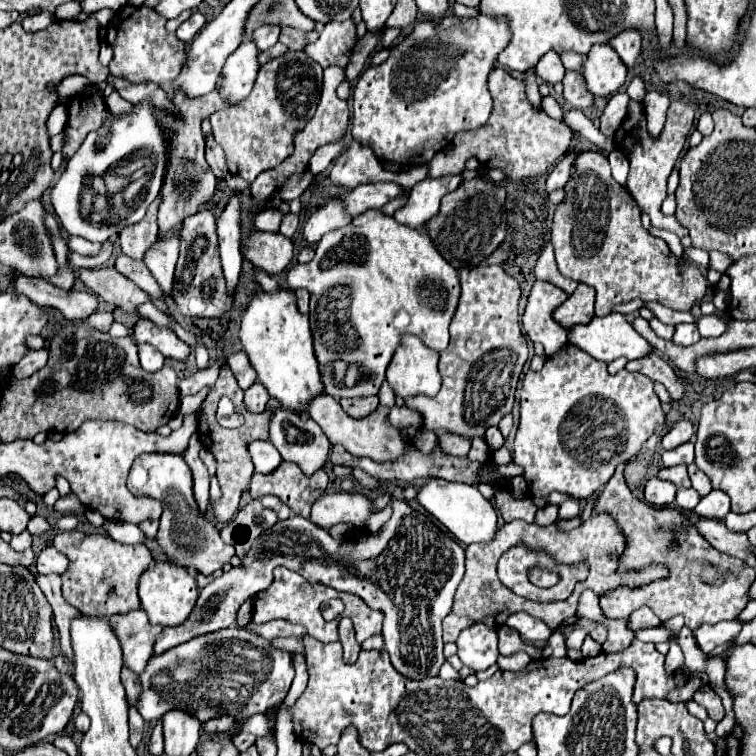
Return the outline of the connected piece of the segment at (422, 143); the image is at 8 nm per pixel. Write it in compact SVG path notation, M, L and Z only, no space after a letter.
M479 14L477 18L469 18L467 22L461 18L455 22L455 16L447 16L437 28L433 28L431 20L419 20L413 28L413 32L409 36L403 38L403 42L399 42L391 56L379 64L379 66L371 66L367 68L361 76L359 76L359 82L355 84L355 92L353 92L353 120L351 120L351 134L353 134L353 140L357 140L359 144L363 146L369 146L375 156L379 160L391 160L391 162L397 162L401 166L407 166L411 162L411 166L421 166L421 164L427 164L437 152L445 150L457 132L465 132L465 130L475 130L479 126L483 126L491 114L491 108L493 108L493 100L491 100L491 94L487 90L487 74L493 70L495 66L495 60L497 60L497 54L499 50L503 50L503 46L507 46L509 42L509 30L507 30L507 22L505 18L487 18L483 14Z

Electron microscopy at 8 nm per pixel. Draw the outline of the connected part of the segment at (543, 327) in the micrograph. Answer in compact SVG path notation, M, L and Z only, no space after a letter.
M535 282L527 296L523 312L523 330L533 342L545 346L545 354L553 356L567 344L567 332L555 318L553 312L567 300L567 292L547 282Z

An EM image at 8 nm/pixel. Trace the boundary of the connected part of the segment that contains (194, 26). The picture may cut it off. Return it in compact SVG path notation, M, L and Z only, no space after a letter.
M195 12L189 20L185 20L179 28L177 28L177 38L183 40L183 42L191 42L199 32L201 28L205 26L205 16L201 12Z

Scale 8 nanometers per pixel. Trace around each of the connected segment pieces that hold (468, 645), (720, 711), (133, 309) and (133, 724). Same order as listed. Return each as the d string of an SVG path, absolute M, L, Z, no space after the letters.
M485 624L469 626L457 638L457 656L469 668L487 670L497 662L497 630Z
M701 686L701 688L695 692L693 700L695 700L697 704L701 704L701 706L709 712L709 718L713 718L715 722L719 722L721 718L724 718L725 709L723 704L721 704L721 698L711 690L711 686Z
M113 267L83 269L81 280L95 294L99 294L105 302L121 308L127 314L137 314L137 308L143 302L151 302L151 296L147 292L143 292L139 286L135 286L123 274L115 272Z
M131 708L129 710L129 730L131 730L131 744L137 748L139 744L141 744L141 738L143 738L143 718L141 718L141 714L135 710L135 708Z

